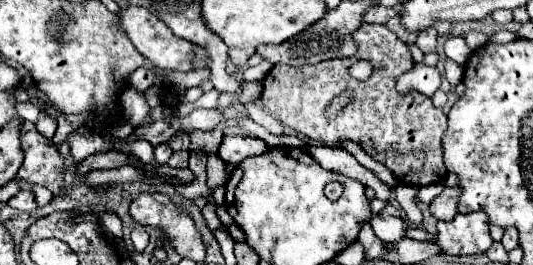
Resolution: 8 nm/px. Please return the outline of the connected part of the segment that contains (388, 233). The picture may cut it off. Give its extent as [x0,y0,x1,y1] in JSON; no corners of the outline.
[369,214,409,242]

